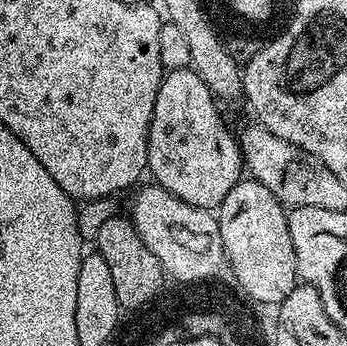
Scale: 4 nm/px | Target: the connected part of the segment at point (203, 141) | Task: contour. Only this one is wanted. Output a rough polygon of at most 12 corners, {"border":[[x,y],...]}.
{"border":[[192,67],[162,76],[148,172],[213,211],[241,146]]}

